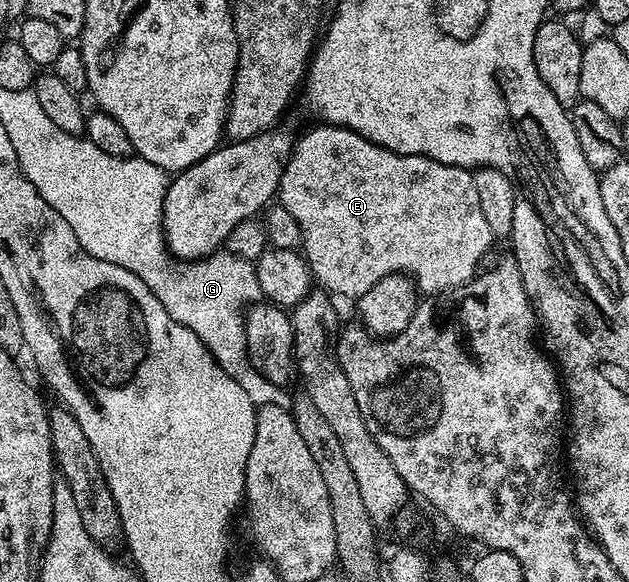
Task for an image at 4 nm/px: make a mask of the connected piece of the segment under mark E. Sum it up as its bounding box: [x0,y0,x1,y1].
[277,123,493,297]

